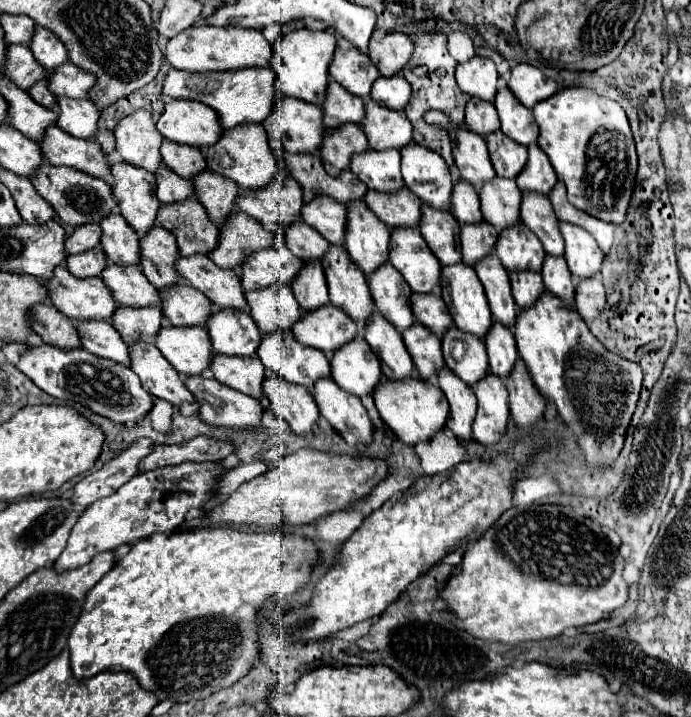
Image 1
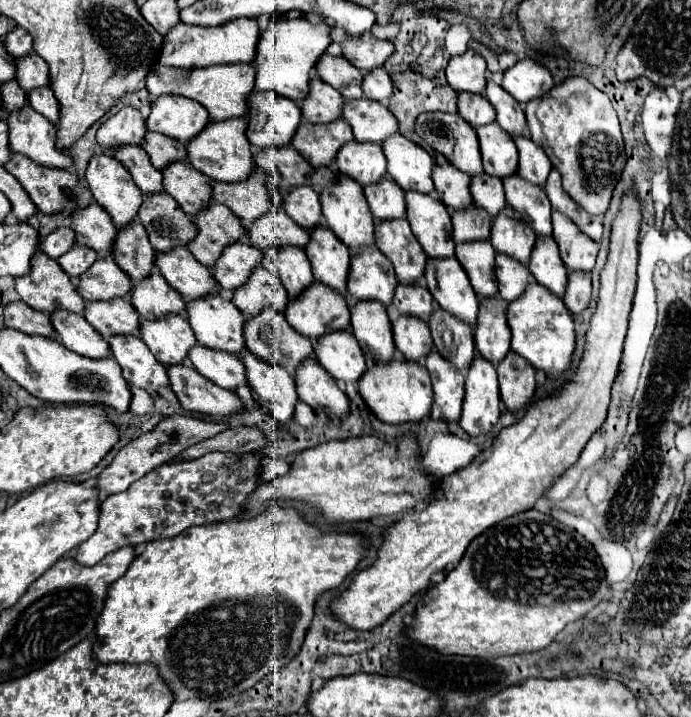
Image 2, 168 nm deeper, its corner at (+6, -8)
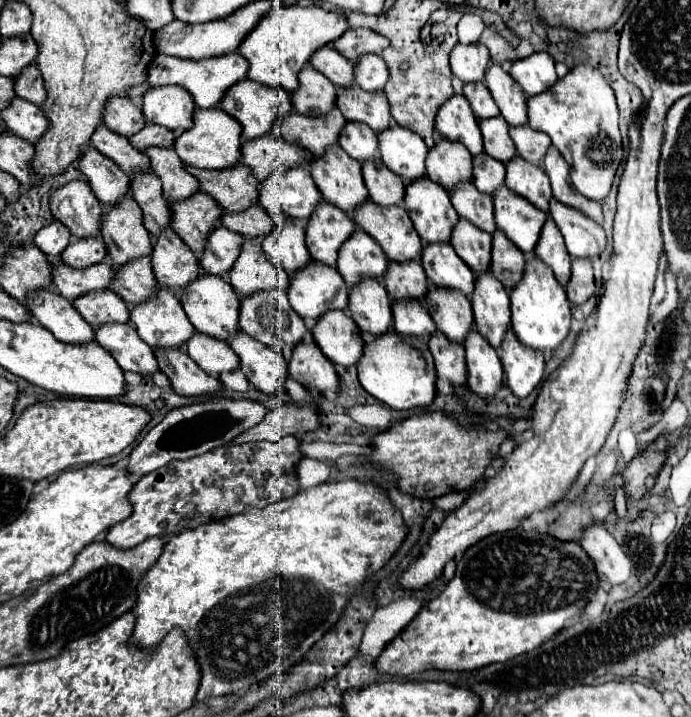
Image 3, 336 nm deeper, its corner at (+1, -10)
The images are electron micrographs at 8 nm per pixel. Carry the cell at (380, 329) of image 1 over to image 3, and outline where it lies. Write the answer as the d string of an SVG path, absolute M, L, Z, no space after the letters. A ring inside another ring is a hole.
M361 278L349 290L347 312L361 330L379 336L391 328L391 300L387 290L375 278Z

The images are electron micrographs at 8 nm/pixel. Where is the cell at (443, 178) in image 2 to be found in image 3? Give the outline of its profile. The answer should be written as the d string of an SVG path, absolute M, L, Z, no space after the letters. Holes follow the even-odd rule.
M439 138L425 160L427 176L451 190L457 182L471 180L471 160L473 156L461 146L461 142Z

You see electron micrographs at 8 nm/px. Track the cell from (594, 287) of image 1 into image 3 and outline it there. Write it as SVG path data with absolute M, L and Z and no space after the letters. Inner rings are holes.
M575 258L571 264L571 280L565 286L567 298L571 304L579 306L595 292L595 278L589 258Z

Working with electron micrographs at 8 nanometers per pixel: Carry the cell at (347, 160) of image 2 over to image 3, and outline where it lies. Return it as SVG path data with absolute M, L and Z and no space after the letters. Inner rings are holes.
M347 122L339 134L339 144L359 162L375 160L379 156L377 134L369 126L363 126L363 122Z

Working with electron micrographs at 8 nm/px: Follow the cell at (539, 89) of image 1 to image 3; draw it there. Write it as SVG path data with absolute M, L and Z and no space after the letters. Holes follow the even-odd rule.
M535 52L527 58L513 62L509 74L519 82L523 92L527 92L529 96L549 90L549 86L553 86L557 80L555 62L547 52Z

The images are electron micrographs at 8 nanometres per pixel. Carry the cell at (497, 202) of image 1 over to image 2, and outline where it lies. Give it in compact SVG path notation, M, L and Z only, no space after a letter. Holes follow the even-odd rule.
M488 174L472 178L470 192L472 192L474 204L478 208L484 208L492 218L496 218L498 212L502 212L506 208L506 204L508 204L502 180L496 180L496 178L488 176Z

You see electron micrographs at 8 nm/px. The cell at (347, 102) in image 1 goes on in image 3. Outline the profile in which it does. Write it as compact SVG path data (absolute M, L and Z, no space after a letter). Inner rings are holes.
M309 66L299 74L299 86L293 90L291 104L301 114L325 114L335 106L335 96L333 82Z

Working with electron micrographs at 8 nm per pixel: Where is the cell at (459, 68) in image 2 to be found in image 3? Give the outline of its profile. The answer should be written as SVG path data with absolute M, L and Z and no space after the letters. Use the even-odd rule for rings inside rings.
M455 44L451 52L451 70L463 80L463 82L481 82L485 76L485 70L489 66L489 50L485 44Z

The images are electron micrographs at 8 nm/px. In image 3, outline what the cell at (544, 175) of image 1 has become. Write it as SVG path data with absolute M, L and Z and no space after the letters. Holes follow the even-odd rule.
M529 124L525 126L509 126L509 134L517 146L517 154L533 164L541 164L547 148L551 146L549 136L545 132L533 130Z

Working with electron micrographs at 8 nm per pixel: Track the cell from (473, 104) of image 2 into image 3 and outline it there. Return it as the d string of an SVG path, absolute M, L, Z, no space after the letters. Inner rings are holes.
M483 82L465 84L463 94L469 100L469 104L471 104L471 108L473 108L473 112L475 112L477 118L491 118L491 116L499 114L497 104L493 102L493 98L489 94L489 88Z

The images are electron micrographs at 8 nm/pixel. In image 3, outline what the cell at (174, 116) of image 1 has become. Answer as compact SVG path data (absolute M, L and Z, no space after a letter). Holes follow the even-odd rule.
M157 86L149 88L143 96L143 116L173 132L187 130L193 124L195 102L183 86Z

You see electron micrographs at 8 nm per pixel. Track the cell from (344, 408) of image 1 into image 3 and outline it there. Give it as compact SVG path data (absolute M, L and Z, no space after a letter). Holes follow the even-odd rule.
M303 340L293 348L287 370L305 388L313 386L319 392L325 392L325 390L337 392L339 390L335 366L325 358L325 354L319 350L319 346L311 340Z

